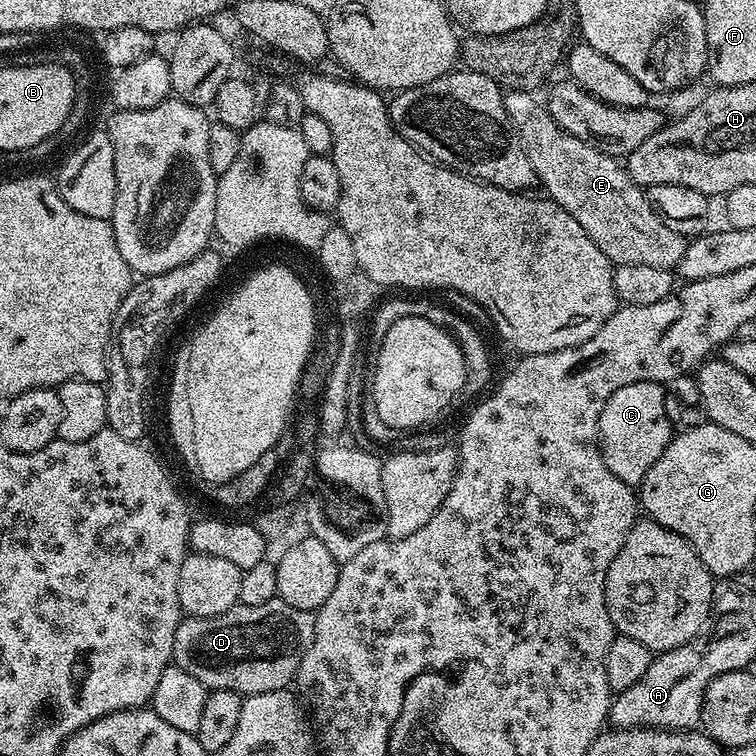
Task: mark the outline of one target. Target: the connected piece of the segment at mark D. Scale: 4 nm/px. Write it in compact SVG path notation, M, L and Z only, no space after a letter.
M282 599L262 606L235 604L217 616L181 619L174 634L172 663L192 674L205 688L234 690L245 698L285 690L295 681L296 671L314 638L316 612L298 610Z

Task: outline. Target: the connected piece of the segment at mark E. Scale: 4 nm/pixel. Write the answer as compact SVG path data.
M505 91L504 105L506 106L506 114L508 122L516 137L520 140L522 150L526 154L526 158L530 158L530 166L534 166L534 174L538 181L539 187L544 187L547 199L552 200L558 206L562 206L562 210L566 210L566 214L570 214L574 218L574 222L578 222L578 226L582 226L582 230L586 230L586 234L594 242L594 246L598 246L598 250L602 250L602 254L606 254L606 258L611 260L613 265L629 264L630 266L658 266L659 268L675 269L679 261L686 254L689 241L682 234L678 234L678 230L670 230L670 226L666 226L666 222L662 222L662 218L658 218L658 214L654 214L654 210L650 206L645 189L635 184L630 178L627 167L617 157L607 156L602 150L598 150L594 146L590 146L586 142L582 142L582 138L574 138L574 134L566 134L566 130L562 130L558 126L558 122L554 122L554 118L550 118L547 107L543 103L535 104L532 101L533 93L531 91Z

